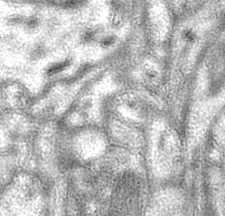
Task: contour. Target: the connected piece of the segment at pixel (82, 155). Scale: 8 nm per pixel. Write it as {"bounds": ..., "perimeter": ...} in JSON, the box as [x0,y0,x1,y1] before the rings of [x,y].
{"bounds":[69,127,112,164],"perimeter":[[[85,127],[71,132],[69,156],[73,164],[88,164],[100,159],[112,145],[104,129]]]}

